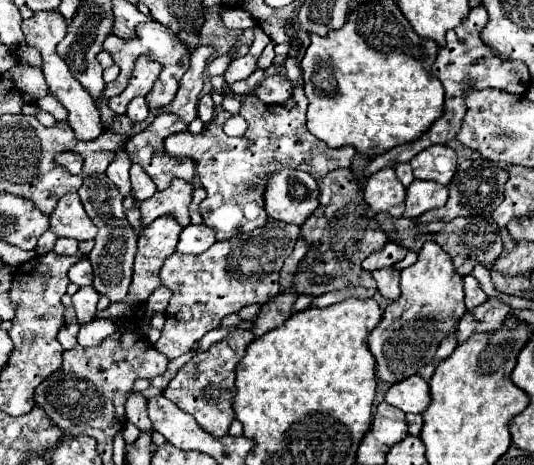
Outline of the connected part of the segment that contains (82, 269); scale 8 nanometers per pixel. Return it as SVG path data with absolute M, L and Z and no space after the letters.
M81 260L77 262L71 270L69 270L69 280L77 286L89 286L93 282L93 270L91 270L91 264L89 260Z

